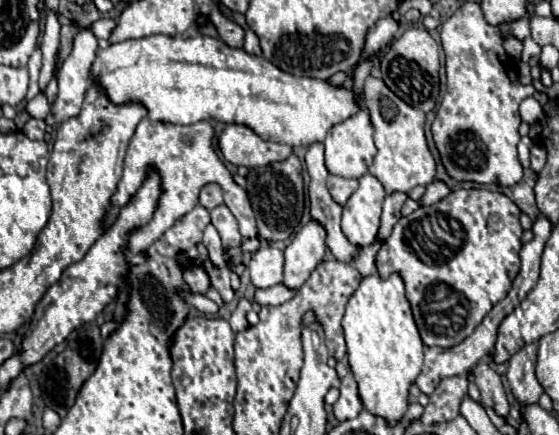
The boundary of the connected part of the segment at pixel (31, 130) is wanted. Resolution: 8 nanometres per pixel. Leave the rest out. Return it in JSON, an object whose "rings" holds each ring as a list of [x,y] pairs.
{"rings":[[[29,119],[27,125],[23,127],[23,133],[29,139],[43,139],[43,135],[45,135],[45,121],[43,119]]]}

